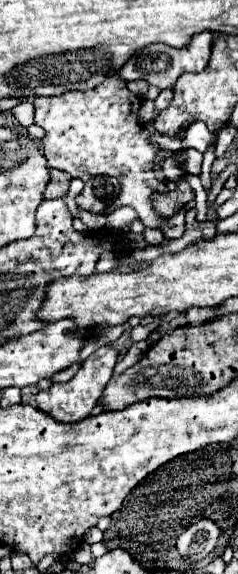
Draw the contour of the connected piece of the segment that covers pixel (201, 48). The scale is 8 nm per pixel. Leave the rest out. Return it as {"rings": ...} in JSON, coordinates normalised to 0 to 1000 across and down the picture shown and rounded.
{"rings":[[[840,56],[807,66],[807,73],[748,87],[748,84],[723,84],[723,80],[697,80],[697,77],[639,77],[639,80],[613,80],[597,84],[588,91],[571,91],[504,122],[504,132],[521,139],[613,139],[622,146],[647,146],[664,153],[723,153],[731,143],[748,139],[748,132],[765,125],[849,125],[866,115],[874,115],[874,105],[882,105],[882,94],[891,94],[891,77],[899,77],[899,59],[891,56]]]}

